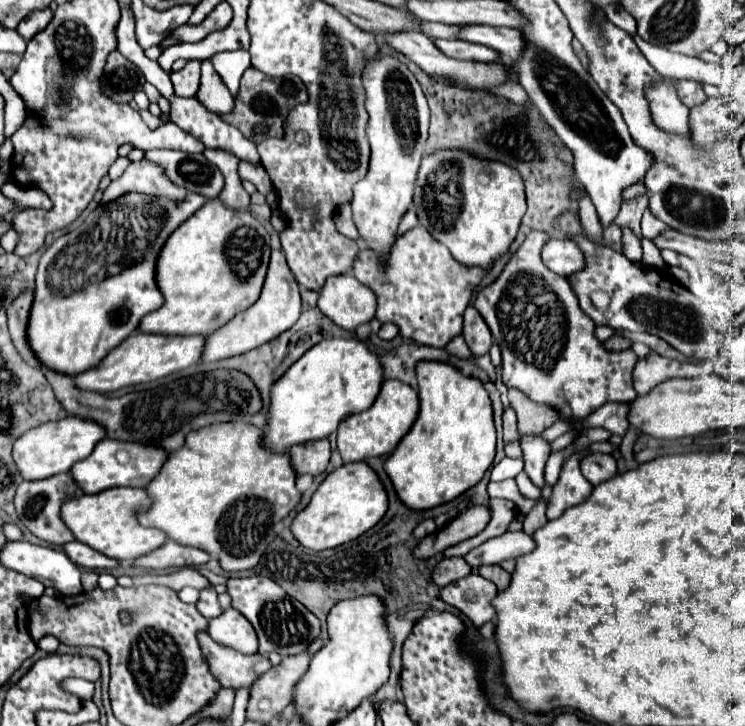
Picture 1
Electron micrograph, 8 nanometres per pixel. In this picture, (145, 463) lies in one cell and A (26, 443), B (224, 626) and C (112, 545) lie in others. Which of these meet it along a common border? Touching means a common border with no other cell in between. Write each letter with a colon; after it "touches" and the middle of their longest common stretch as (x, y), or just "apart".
A: touches (87, 455)
B: apart
C: touches (113, 487)

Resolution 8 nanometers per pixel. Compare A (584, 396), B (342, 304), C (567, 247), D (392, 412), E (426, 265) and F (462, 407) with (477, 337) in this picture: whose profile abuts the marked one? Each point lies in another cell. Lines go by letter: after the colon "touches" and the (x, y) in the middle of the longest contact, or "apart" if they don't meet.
A: touches (484, 321)
B: apart
C: apart
D: apart
E: touches (463, 318)
F: apart

